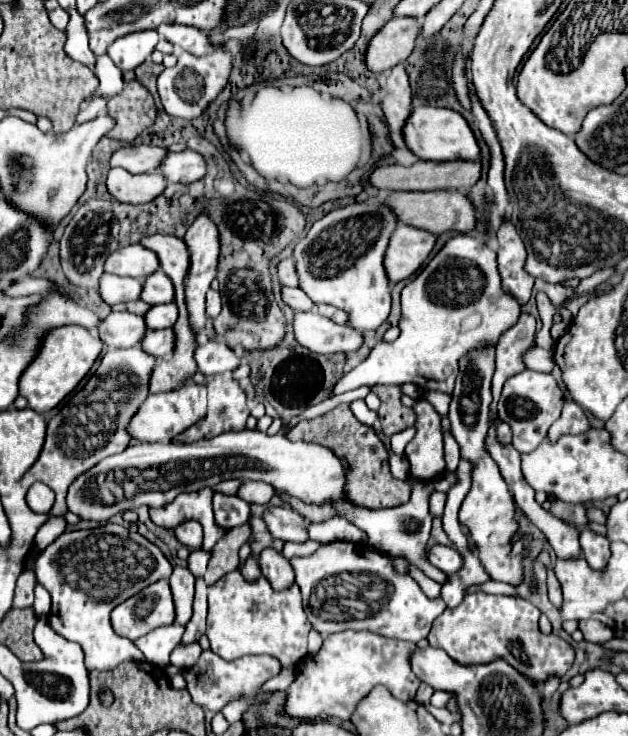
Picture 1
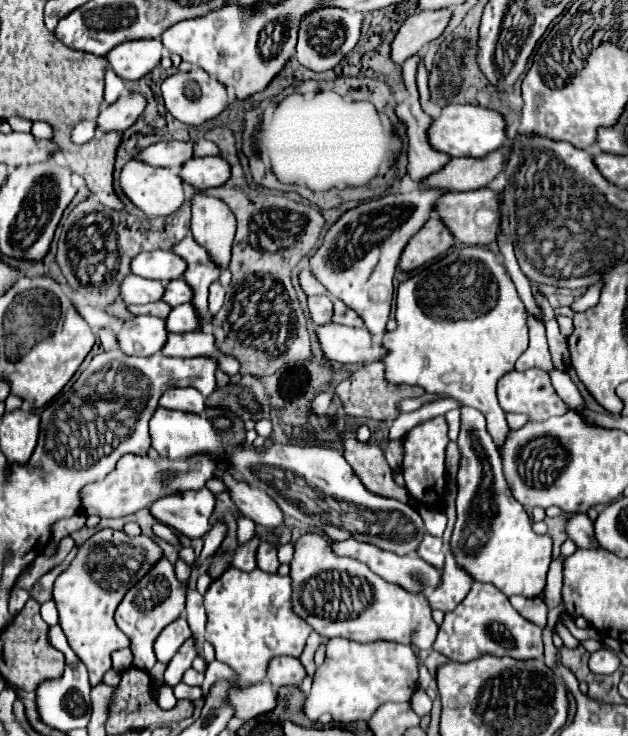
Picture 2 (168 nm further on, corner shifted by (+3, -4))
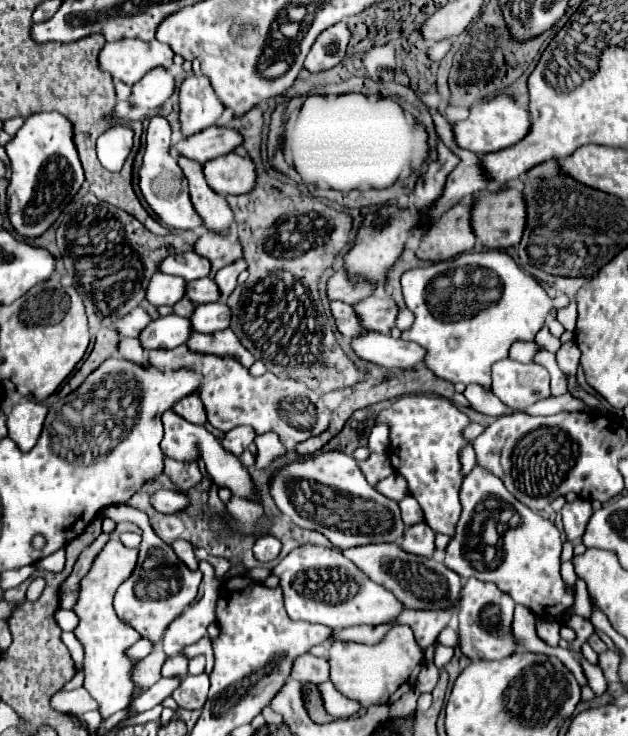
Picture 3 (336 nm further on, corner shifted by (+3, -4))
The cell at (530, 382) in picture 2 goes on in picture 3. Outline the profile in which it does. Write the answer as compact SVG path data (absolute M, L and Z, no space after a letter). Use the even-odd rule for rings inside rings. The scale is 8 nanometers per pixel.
M510 358L492 366L492 392L512 410L522 410L550 398L548 370L538 364L520 364Z

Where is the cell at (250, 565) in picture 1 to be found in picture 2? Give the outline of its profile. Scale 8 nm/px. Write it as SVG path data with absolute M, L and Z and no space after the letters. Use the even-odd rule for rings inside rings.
M252 536L246 544L238 544L232 556L232 566L244 572L252 572L256 568L256 548L260 544L260 536Z

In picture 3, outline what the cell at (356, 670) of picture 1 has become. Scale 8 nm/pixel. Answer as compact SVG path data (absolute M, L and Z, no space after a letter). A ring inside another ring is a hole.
M392 626L378 644L334 642L330 646L330 680L344 696L358 700L362 708L394 704L416 686L416 668L422 666L422 652L406 626Z

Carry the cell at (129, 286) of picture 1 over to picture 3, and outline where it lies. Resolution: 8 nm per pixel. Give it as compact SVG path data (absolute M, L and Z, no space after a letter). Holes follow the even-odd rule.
M156 272L146 288L146 300L154 306L162 306L162 304L172 306L184 296L184 286L186 282L182 278Z

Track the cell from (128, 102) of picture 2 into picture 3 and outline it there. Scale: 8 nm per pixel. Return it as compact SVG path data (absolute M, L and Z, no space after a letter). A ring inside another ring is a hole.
M156 68L150 70L138 84L132 86L130 102L134 108L156 110L170 98L172 92L174 92L174 76L164 68Z

